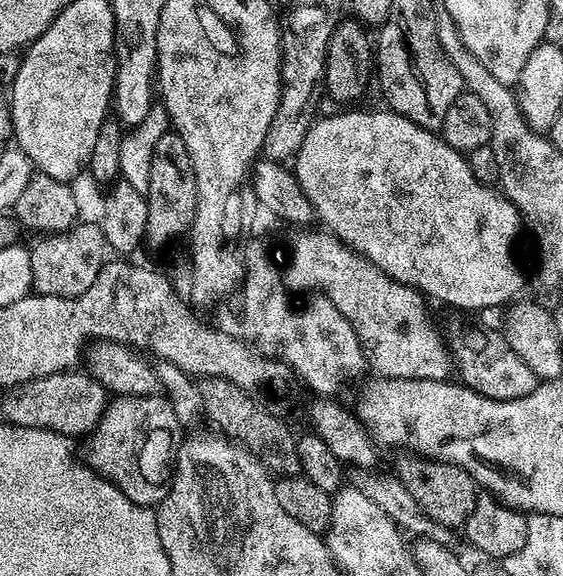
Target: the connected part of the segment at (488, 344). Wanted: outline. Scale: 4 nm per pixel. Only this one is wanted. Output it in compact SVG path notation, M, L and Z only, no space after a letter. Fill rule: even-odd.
M466 329L449 338L448 348L456 362L456 373L459 373L457 376L461 384L493 401L520 399L540 384L540 378L532 371L532 367L528 367L528 363L524 363L524 359L512 351L505 336L486 334L482 329Z

